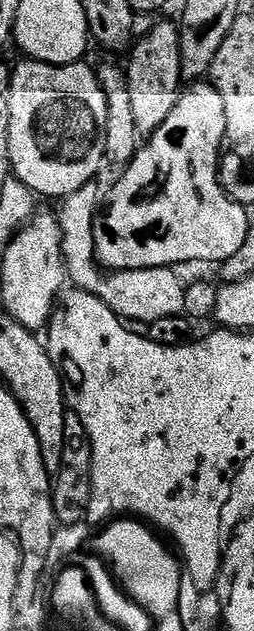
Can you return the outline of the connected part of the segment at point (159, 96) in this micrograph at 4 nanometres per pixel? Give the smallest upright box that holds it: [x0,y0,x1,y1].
[125,20,181,135]

